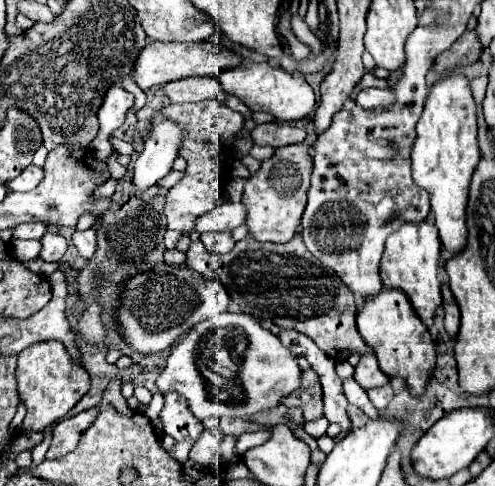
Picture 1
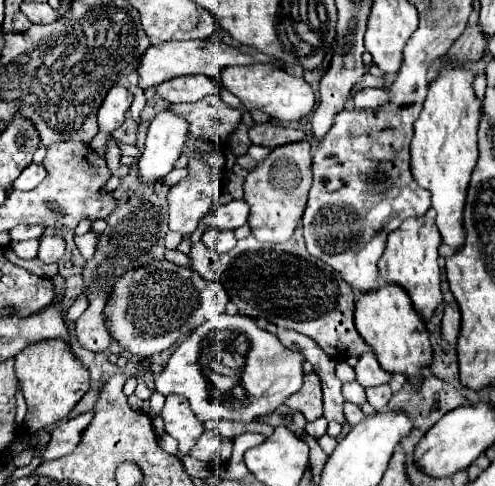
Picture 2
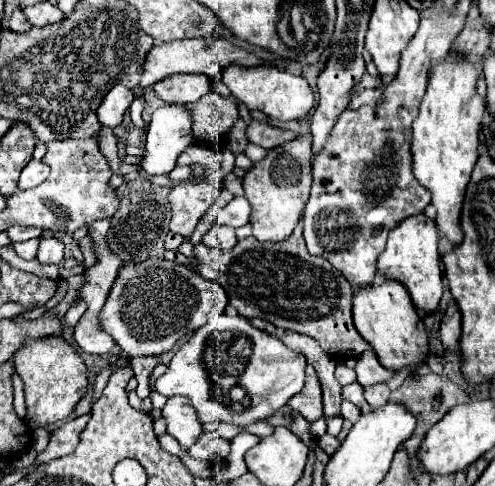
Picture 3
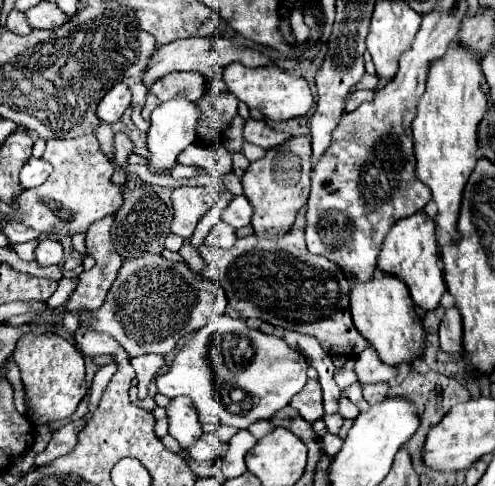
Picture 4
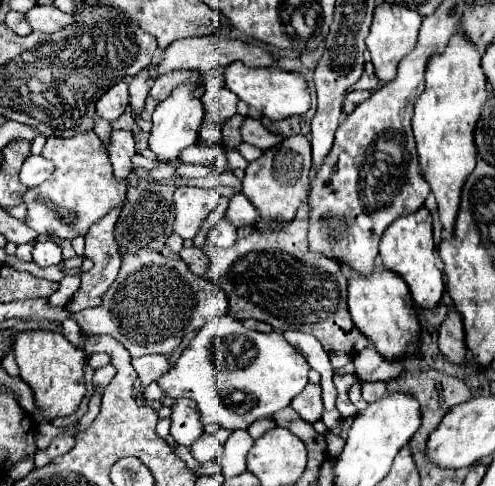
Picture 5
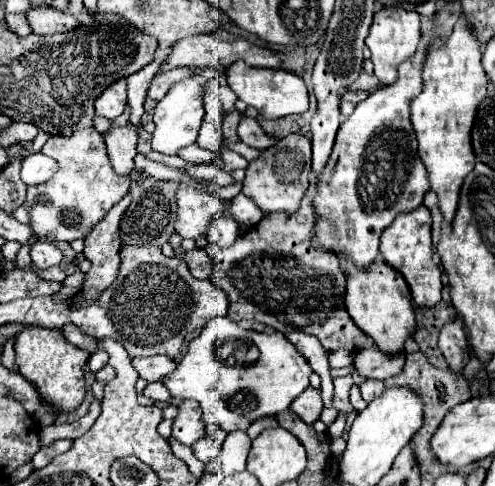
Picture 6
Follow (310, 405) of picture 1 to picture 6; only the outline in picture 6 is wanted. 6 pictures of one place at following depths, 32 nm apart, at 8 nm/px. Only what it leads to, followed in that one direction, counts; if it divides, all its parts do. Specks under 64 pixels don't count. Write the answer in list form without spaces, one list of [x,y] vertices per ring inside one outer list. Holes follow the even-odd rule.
[[[308,388],[308,392],[302,392],[294,402],[292,402],[292,412],[304,422],[304,424],[314,424],[320,418],[324,404],[320,398],[320,392],[314,388]]]

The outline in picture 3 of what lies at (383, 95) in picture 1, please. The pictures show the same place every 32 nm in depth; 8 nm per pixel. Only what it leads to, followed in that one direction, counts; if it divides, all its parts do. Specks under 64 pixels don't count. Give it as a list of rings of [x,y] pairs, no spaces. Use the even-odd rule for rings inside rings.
[[[358,90],[350,96],[348,110],[356,110],[362,104],[374,104],[376,100],[380,100],[380,90]]]

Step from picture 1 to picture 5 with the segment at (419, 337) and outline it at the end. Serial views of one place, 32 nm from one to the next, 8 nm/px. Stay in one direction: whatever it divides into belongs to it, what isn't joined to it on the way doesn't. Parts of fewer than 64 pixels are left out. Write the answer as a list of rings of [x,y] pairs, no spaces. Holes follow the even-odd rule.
[[[382,264],[374,266],[368,276],[362,276],[354,268],[346,268],[344,276],[348,278],[348,310],[356,328],[360,328],[360,332],[364,332],[368,340],[372,340],[372,344],[386,360],[404,358],[406,346],[418,344],[420,324],[410,290],[402,276],[384,268]]]

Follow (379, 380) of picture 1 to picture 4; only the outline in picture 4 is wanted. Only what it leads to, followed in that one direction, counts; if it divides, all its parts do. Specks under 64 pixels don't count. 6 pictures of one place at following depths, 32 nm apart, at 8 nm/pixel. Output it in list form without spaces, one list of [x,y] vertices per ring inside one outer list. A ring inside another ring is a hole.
[[[372,346],[360,352],[354,360],[356,360],[356,374],[360,384],[390,382],[394,376],[398,376],[398,368],[384,364]]]

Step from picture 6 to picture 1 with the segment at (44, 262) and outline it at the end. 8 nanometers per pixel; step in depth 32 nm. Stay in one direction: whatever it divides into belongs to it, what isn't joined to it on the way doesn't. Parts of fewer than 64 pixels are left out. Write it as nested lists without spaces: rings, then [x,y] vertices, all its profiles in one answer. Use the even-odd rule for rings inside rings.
[[[46,234],[42,236],[42,250],[40,250],[40,258],[44,262],[60,262],[60,258],[66,252],[66,240],[58,234]]]

